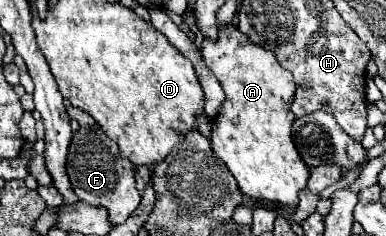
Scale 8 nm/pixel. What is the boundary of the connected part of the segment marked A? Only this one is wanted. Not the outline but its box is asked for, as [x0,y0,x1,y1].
[201,24,309,206]

